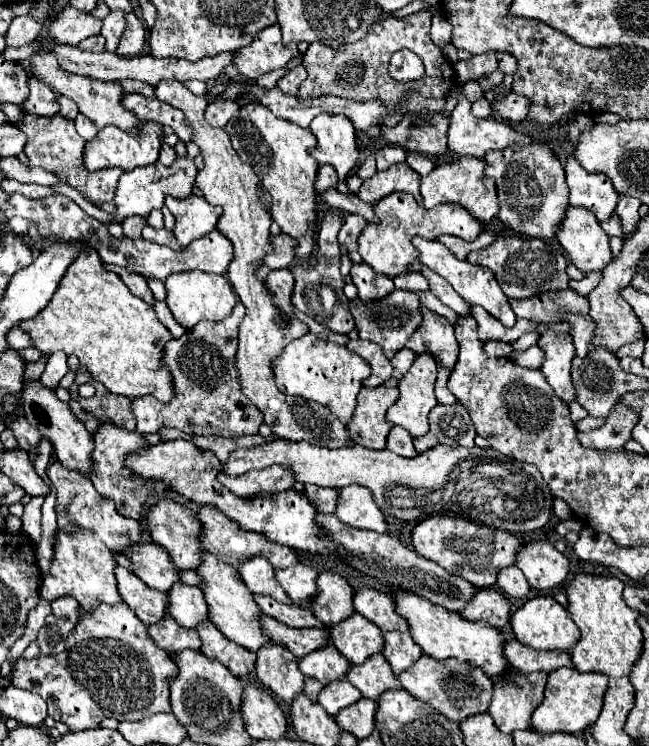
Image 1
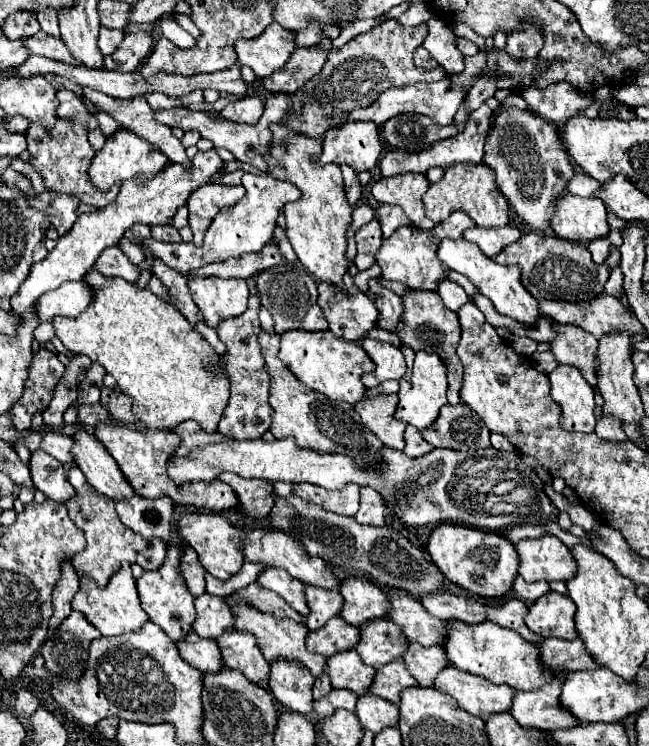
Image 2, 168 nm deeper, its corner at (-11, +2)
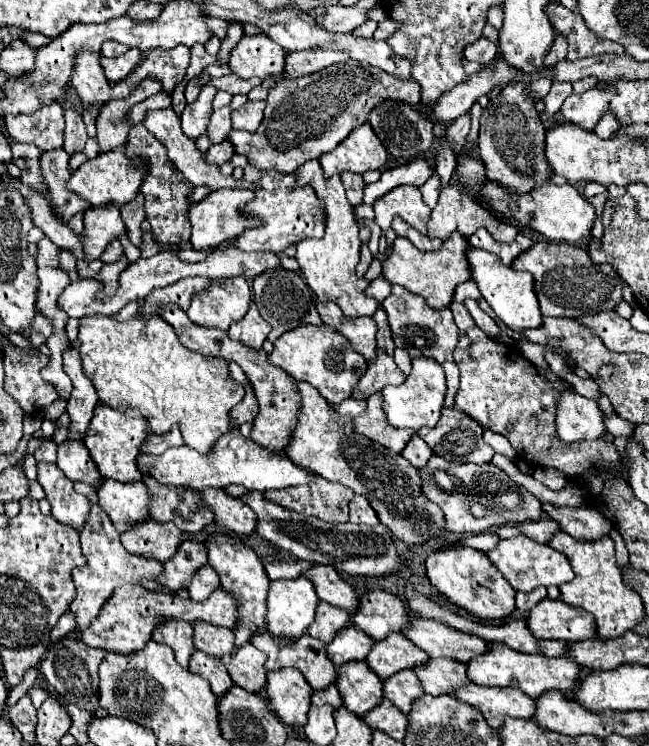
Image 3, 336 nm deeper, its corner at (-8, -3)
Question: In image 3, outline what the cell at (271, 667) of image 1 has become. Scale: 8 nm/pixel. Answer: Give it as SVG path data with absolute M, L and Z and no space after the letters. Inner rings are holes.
M281 669L267 673L267 697L271 709L285 725L303 727L307 723L311 693L311 685L297 669Z

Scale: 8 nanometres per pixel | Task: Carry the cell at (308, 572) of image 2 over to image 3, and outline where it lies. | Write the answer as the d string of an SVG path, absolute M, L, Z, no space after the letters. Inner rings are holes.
M313 565L311 569L303 571L303 577L309 577L313 583L317 597L325 603L337 605L349 613L357 607L357 593L355 589L339 577L339 573L329 565Z

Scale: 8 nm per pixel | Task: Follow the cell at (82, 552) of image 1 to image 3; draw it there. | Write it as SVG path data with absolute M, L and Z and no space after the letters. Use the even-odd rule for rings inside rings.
M125 583L125 585L117 587L117 591L113 591L113 595L105 601L105 607L101 607L97 619L93 619L93 623L85 631L81 631L79 637L89 647L131 653L131 651L139 651L145 647L145 643L151 639L151 631L153 631L155 623L163 617L185 619L191 623L197 619L203 619L207 623L233 629L233 627L237 627L237 619L239 619L239 603L235 597L231 597L221 587L217 591L213 591L213 595L207 601L193 601L193 599L185 601L177 595L149 591L141 585L133 587L133 583Z

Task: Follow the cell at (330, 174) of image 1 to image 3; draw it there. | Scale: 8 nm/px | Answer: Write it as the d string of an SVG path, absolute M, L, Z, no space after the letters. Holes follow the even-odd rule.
M343 173L341 175L341 181L345 185L345 191L347 191L347 199L351 205L359 205L363 201L363 177L357 175L357 173Z

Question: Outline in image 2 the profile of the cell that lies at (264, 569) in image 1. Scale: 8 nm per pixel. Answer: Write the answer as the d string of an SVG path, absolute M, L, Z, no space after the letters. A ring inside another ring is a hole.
M268 568L258 576L258 584L280 594L280 598L290 604L298 614L308 616L310 608L306 604L306 596L304 596L304 582L292 578L286 570L276 570L276 568Z

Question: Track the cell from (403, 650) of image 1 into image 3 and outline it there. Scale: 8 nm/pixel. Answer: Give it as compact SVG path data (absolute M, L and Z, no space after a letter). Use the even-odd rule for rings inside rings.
M429 659L413 671L419 677L425 693L451 695L455 689L469 683L465 669L465 663L453 663L453 659Z

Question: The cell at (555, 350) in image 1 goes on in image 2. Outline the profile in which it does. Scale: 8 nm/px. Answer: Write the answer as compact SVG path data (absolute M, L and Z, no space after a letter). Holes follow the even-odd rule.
M558 364L550 374L552 398L562 410L560 426L568 432L594 432L594 390L574 366Z

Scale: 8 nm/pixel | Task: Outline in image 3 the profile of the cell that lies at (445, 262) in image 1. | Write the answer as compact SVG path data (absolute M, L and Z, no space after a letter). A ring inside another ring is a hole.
M467 249L467 261L469 261L469 271L471 271L471 279L477 283L483 299L491 305L491 309L495 311L495 315L513 331L523 331L523 329L535 329L541 327L541 311L539 311L539 303L533 291L533 275L525 273L525 271L513 271L511 267L501 265L499 257L489 253L489 251L481 251L481 249Z

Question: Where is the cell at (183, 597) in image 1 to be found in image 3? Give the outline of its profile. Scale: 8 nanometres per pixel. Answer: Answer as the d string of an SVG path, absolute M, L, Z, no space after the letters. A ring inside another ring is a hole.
M195 623L193 643L199 651L205 651L213 657L223 657L235 649L235 635L231 629L213 627L211 623Z

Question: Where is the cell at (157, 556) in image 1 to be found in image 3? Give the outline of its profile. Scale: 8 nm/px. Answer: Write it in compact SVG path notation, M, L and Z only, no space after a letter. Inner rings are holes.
M205 565L205 567L201 567L201 569L193 575L189 597L191 597L193 601L205 601L217 587L219 587L219 577L217 577L217 573L215 573L209 565Z

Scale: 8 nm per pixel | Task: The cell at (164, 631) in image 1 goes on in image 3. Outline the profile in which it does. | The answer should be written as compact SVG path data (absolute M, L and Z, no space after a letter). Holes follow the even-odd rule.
M195 651L189 659L189 671L195 675L201 675L211 683L211 691L219 697L223 695L231 685L231 677L225 669L225 665L219 659L213 659L211 655L205 655L203 651Z

